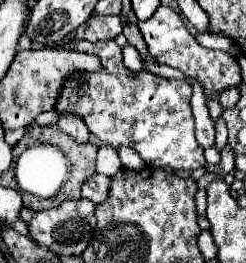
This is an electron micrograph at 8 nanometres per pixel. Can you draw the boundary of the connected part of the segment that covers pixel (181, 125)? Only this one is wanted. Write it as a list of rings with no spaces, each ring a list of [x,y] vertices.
[[[82,41],[76,49],[98,55],[102,61],[102,73],[76,73],[70,77],[58,97],[58,113],[76,109],[100,143],[114,149],[130,147],[146,165],[168,165],[190,171],[206,165],[204,147],[194,135],[194,119],[190,111],[192,87],[186,81],[164,79],[148,71],[132,73],[122,65],[122,51],[114,41]]]

